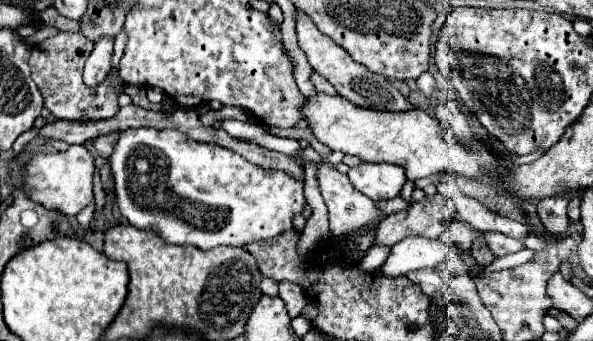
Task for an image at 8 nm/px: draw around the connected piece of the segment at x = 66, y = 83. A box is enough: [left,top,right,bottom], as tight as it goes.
[29,33,119,121]

